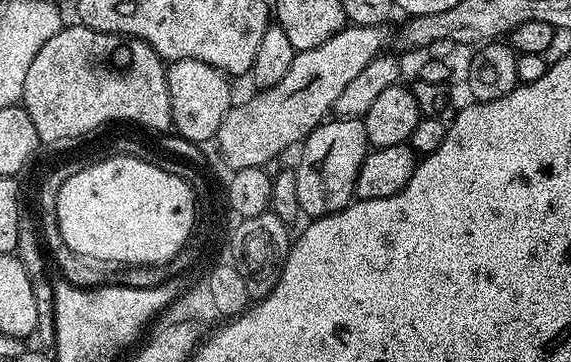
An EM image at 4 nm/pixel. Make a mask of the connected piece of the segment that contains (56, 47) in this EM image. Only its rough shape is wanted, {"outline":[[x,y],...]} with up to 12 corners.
{"outline":[[63,26],[20,104],[43,145],[113,120],[172,124],[167,65],[135,36]]}

